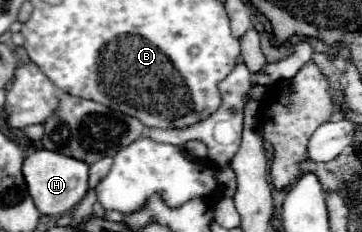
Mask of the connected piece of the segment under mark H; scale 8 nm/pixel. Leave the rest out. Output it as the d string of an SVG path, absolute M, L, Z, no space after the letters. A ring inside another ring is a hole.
M31 149L23 163L23 177L35 207L43 215L65 215L89 191L89 165L67 155L59 155L57 151Z

